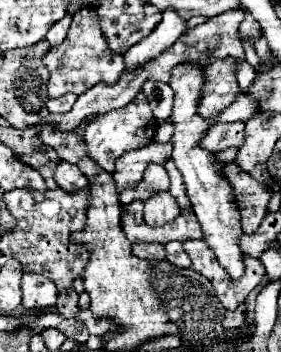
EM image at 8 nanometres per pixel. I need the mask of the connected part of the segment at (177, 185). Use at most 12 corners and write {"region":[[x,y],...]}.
{"region":[[172,158],[164,162],[170,176],[168,192],[180,204],[180,210],[192,210],[182,176]]}

